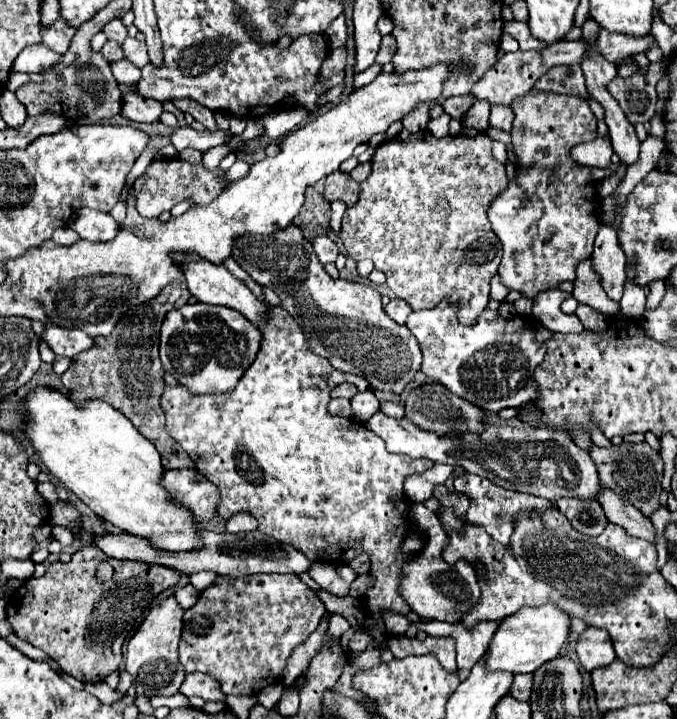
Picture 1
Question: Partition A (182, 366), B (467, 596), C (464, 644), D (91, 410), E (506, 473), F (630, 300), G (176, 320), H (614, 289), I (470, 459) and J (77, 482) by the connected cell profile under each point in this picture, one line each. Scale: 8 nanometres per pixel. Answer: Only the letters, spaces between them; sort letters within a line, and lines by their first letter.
A G
B
C
D J
E I
F
H

